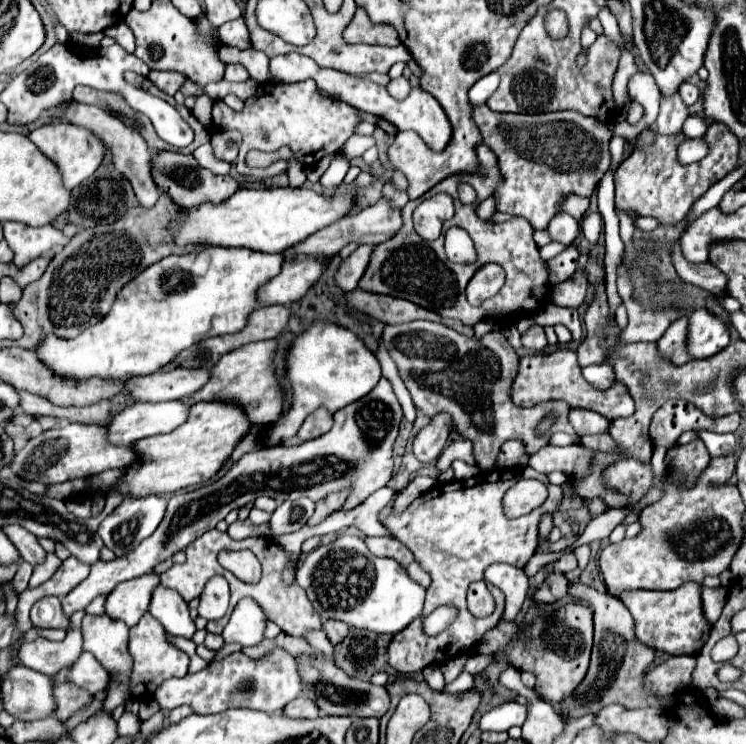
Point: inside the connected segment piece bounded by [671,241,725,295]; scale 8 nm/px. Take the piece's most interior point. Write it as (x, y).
(705, 276)

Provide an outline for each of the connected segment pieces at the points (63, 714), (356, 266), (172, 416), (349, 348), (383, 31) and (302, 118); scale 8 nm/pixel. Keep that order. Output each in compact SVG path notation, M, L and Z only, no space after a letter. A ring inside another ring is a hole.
M65 671L57 673L51 677L53 681L53 691L55 691L55 701L57 701L57 709L55 709L55 719L59 723L67 723L69 717L73 717L75 711L87 707L91 701L93 701L93 695L91 693L85 693L85 689L77 687L77 685L71 685L71 681L65 679Z
M359 245L347 259L341 261L333 281L341 291L353 291L363 277L367 265L369 265L369 255L373 251L373 245Z
M183 401L165 403L133 403L117 413L107 425L107 441L115 445L129 445L137 439L161 435L185 423L189 405Z
M313 321L309 329L295 337L285 355L285 379L291 387L291 405L287 413L281 413L277 423L261 429L259 443L263 447L285 445L297 435L305 417L319 407L325 407L333 415L349 403L365 397L381 379L381 367L377 357L357 335L353 335L353 331L333 321Z
M357 9L353 21L343 33L347 43L367 43L367 45L399 45L397 31L389 25L375 25L369 21L363 9Z
M301 81L301 83L283 83L267 87L263 95L253 95L245 101L245 107L237 113L227 107L223 101L215 101L213 105L213 123L219 123L221 129L239 129L243 135L243 145L237 157L237 173L251 175L259 179L269 179L275 175L285 173L289 167L287 161L277 161L267 169L249 169L245 167L245 155L249 149L259 151L277 151L279 147L291 147L293 155L301 165L311 167L319 163L325 155L337 153L345 141L355 133L355 127L361 123L357 109L347 109L345 103L329 101L329 97L321 97L317 91L315 81Z

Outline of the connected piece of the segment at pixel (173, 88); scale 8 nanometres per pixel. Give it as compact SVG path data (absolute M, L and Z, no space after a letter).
M153 69L151 73L149 73L149 79L161 89L161 91L165 91L167 95L173 95L173 93L177 93L179 91L179 87L185 83L185 75L183 73L177 73L177 71L157 71L157 69Z

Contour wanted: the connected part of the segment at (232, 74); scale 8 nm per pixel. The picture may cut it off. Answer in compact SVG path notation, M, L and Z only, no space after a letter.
M228 64L225 68L224 79L228 81L245 81L249 77L247 70L240 64Z

